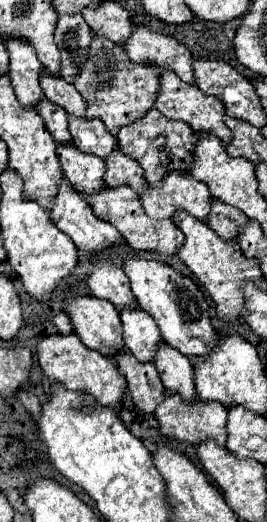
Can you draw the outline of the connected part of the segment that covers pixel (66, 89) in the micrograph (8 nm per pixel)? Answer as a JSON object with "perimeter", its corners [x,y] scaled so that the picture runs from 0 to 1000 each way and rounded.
{"perimeter":[[[157,132],[150,167],[180,193],[217,197],[225,205],[240,205],[255,216],[270,216],[285,224],[315,224],[322,201],[315,201],[315,190],[300,186],[300,178],[277,170],[277,163],[247,159],[232,148],[195,148],[195,140]]]}

